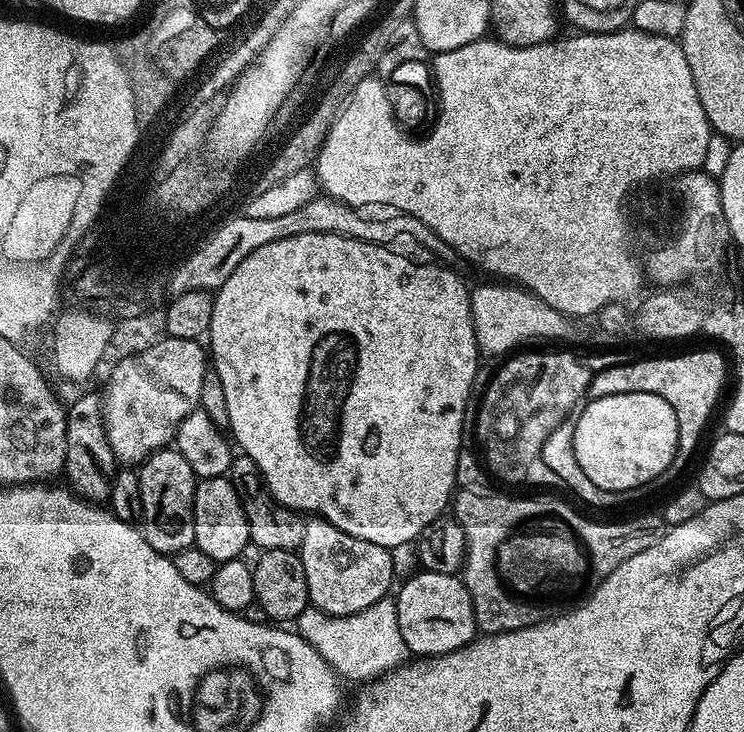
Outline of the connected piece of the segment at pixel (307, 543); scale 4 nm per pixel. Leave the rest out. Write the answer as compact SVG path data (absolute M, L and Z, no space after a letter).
M305 519L298 555L302 570L306 570L309 601L331 616L349 616L361 612L366 606L385 599L393 591L393 553L374 542L351 536L329 520Z

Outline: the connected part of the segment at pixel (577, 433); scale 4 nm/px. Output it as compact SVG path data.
M634 392L591 399L589 403L579 409L580 417L578 412L574 420L574 458L578 458L578 466L582 466L586 478L594 486L602 486L602 490L621 494L656 482L659 472L672 463L679 446L678 418L666 399L650 392Z

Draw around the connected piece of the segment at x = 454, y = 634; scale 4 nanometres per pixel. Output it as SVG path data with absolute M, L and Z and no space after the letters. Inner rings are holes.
M422 570L395 593L398 610L398 630L402 630L404 647L419 657L440 656L453 652L476 639L476 614L472 596L463 579L453 573L436 573Z

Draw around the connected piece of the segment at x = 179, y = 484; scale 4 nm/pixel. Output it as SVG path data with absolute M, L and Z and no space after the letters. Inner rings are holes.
M169 446L151 457L139 469L138 475L144 511L142 531L146 542L150 542L150 546L154 546L156 552L165 554L175 554L193 547L196 542L194 490L198 477L194 474L194 470L190 470L190 462L186 462L186 458L182 458L182 454L176 451L175 447Z

